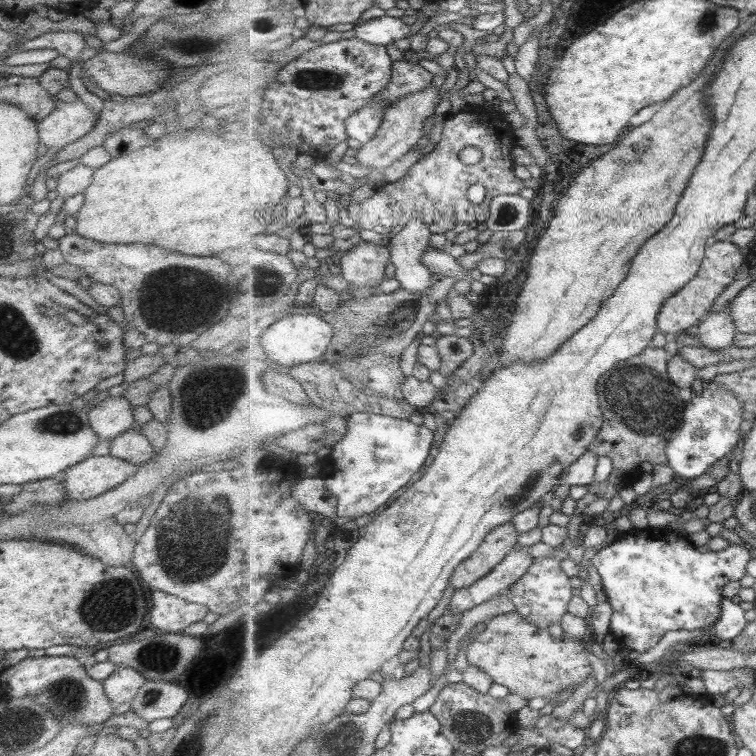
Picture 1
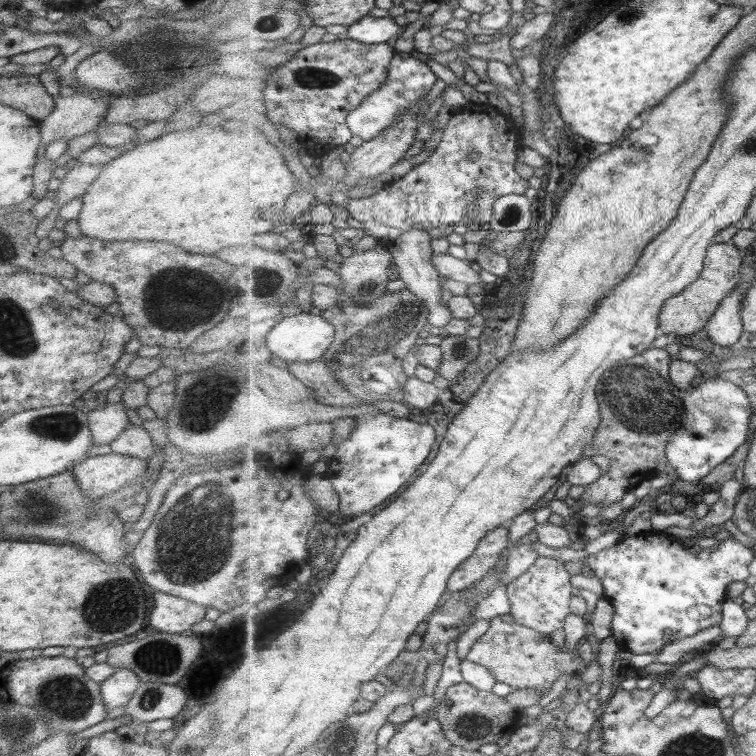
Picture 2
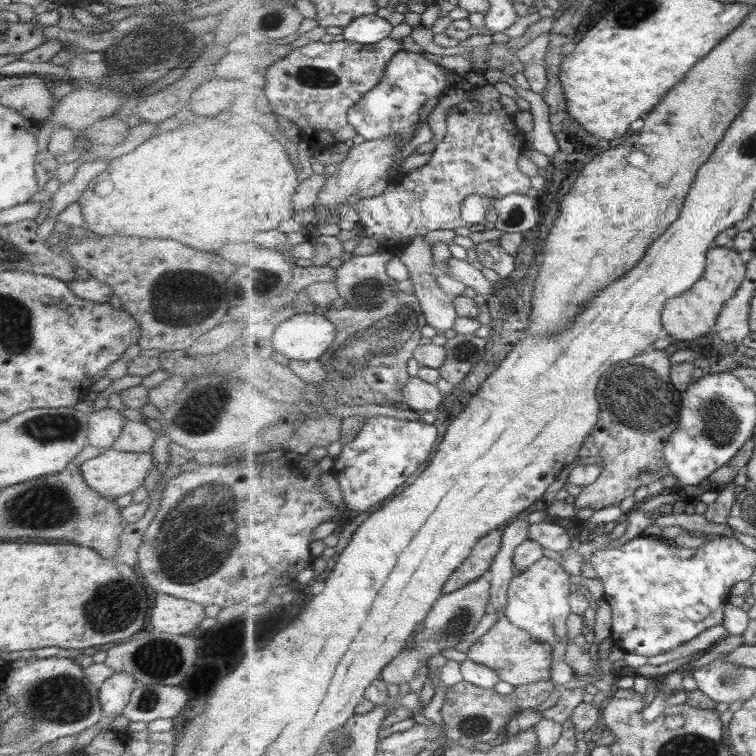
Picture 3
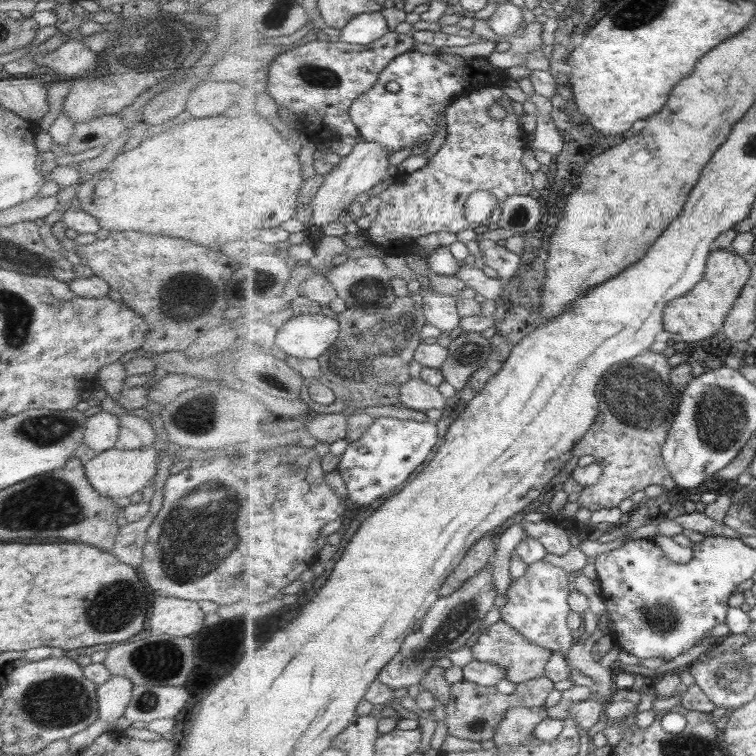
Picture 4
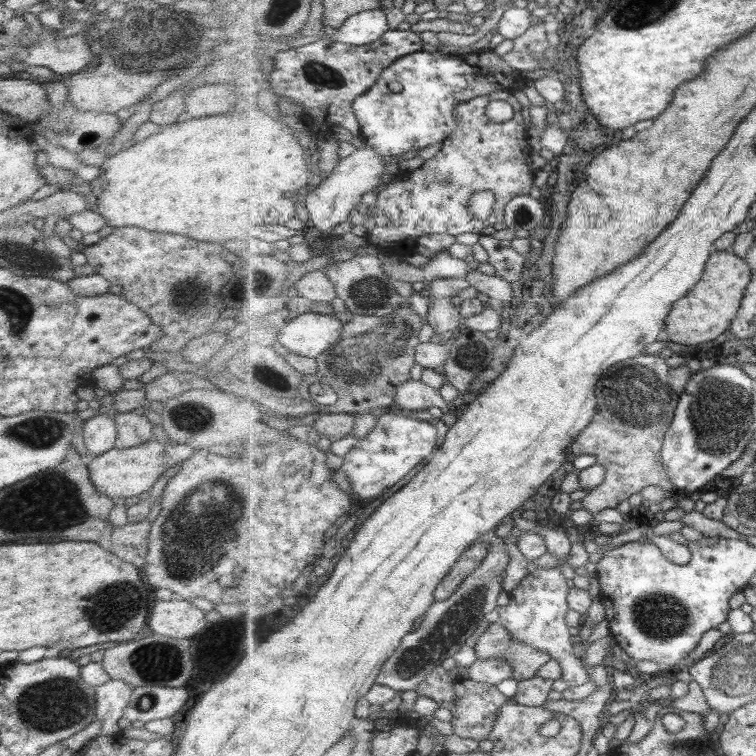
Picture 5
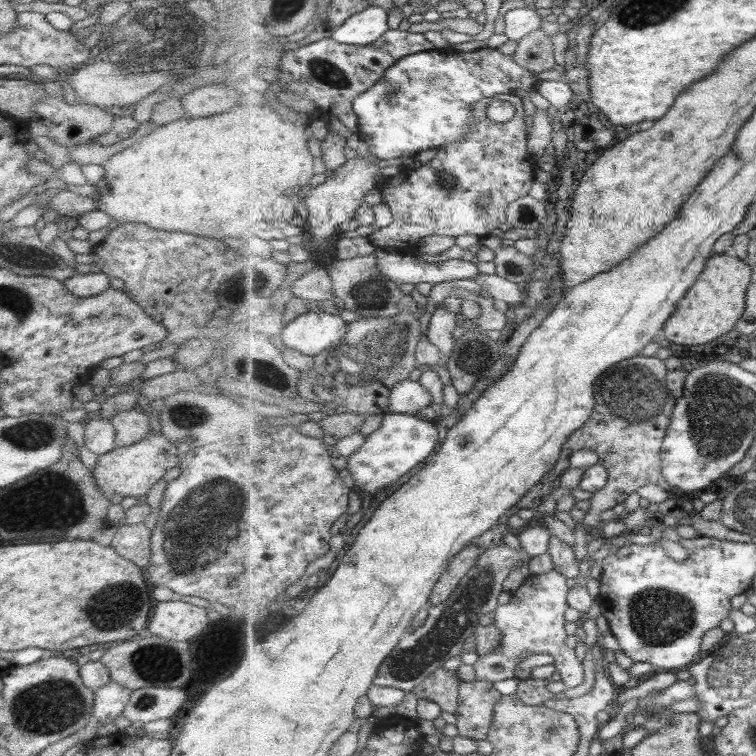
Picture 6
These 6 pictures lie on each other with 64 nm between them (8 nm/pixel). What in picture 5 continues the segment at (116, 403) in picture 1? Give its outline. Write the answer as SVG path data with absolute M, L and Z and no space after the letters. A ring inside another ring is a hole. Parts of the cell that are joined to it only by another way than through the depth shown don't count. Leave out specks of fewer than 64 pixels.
M97 413L84 420L81 434L87 453L94 456L107 452L114 447L115 422L107 414Z

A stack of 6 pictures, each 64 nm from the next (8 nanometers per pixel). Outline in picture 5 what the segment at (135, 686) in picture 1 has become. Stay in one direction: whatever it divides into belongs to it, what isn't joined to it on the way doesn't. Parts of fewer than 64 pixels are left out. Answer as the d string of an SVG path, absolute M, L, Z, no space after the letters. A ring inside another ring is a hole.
M109 679L94 687L95 716L101 728L98 736L111 736L120 731L117 720L123 716L124 708L129 702L132 688L123 680Z

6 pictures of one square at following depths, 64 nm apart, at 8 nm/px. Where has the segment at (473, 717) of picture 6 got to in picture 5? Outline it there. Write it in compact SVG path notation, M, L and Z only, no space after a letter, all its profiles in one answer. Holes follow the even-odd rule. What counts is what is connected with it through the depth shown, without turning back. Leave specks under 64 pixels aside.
M540 676L533 678L533 680L527 680L527 682L521 682L521 692L517 696L511 698L504 696L497 688L490 685L487 682L477 682L471 678L467 680L459 680L455 682L455 691L457 691L457 700L455 706L450 709L453 716L451 724L454 729L454 734L461 736L461 738L473 739L476 741L487 740L490 738L493 732L493 727L497 719L499 719L499 709L505 705L505 703L511 702L511 699L515 699L517 703L529 704L529 706L545 706L545 703L551 696L551 686L555 682L551 679L545 679Z

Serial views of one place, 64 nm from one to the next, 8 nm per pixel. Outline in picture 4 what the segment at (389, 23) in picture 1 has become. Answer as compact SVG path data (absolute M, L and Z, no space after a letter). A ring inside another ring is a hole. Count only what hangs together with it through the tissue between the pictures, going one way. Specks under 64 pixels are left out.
M369 12L355 16L340 31L339 40L348 44L369 45L391 32L387 20L381 12Z

